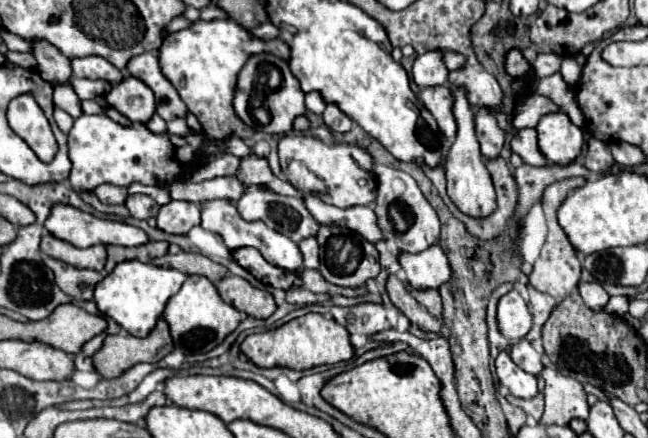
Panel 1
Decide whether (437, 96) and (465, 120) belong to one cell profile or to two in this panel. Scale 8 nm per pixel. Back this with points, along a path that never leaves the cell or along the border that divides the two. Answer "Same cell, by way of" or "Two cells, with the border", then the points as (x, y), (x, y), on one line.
Two cells, with the border (451, 87), (451, 93), (453, 94), (453, 117), (455, 117), (455, 121), (457, 124), (456, 138), (454, 138), (454, 140), (451, 142)

